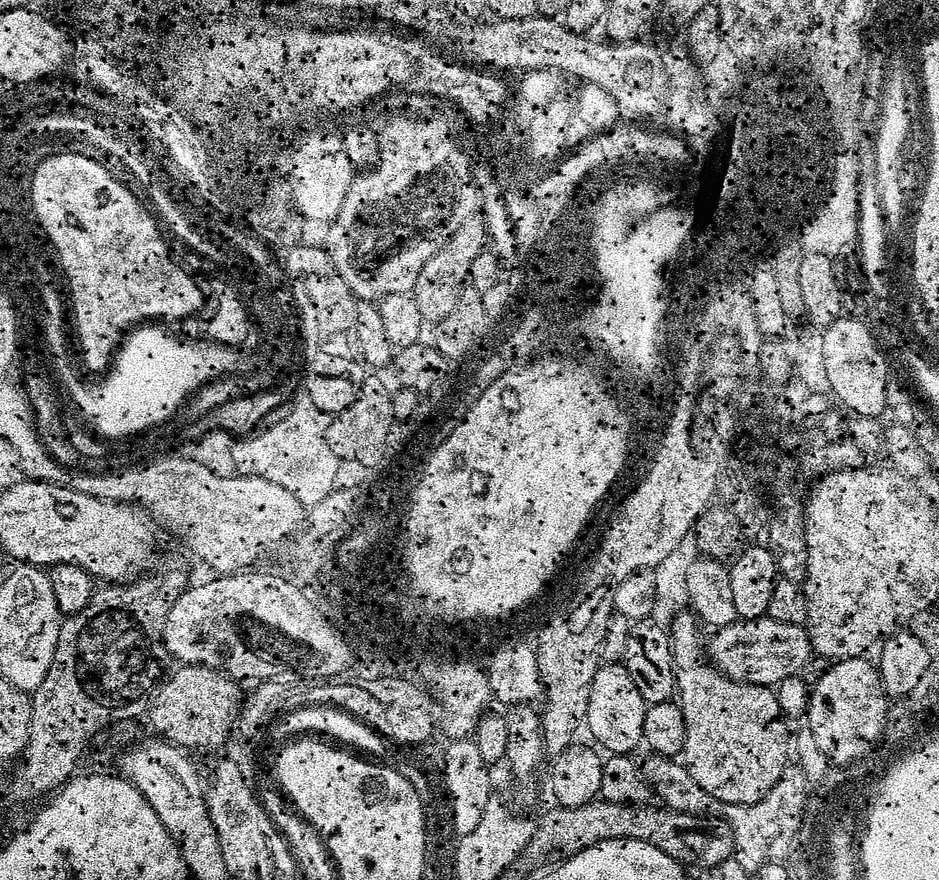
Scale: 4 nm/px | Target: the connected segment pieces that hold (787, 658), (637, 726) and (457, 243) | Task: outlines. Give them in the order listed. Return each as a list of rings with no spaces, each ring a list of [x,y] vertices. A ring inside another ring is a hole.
[[[769,616],[746,620],[715,629],[712,640],[712,660],[716,671],[743,684],[775,686],[786,678],[799,676],[814,653],[808,633],[799,624],[774,622]]]
[[[601,663],[590,686],[586,732],[588,728],[589,734],[597,740],[595,743],[605,753],[632,754],[636,747],[641,747],[647,709],[648,705],[645,704],[642,694],[638,694],[638,686],[634,686],[623,663]]]
[[[472,214],[466,223],[458,226],[451,237],[441,244],[440,249],[430,257],[419,271],[418,278],[412,283],[410,295],[425,323],[433,324],[446,318],[447,314],[454,308],[454,302],[462,291],[465,276],[464,264],[475,265],[480,251],[486,244],[486,231],[484,217],[480,214]],[[464,263],[464,264],[463,264]]]

